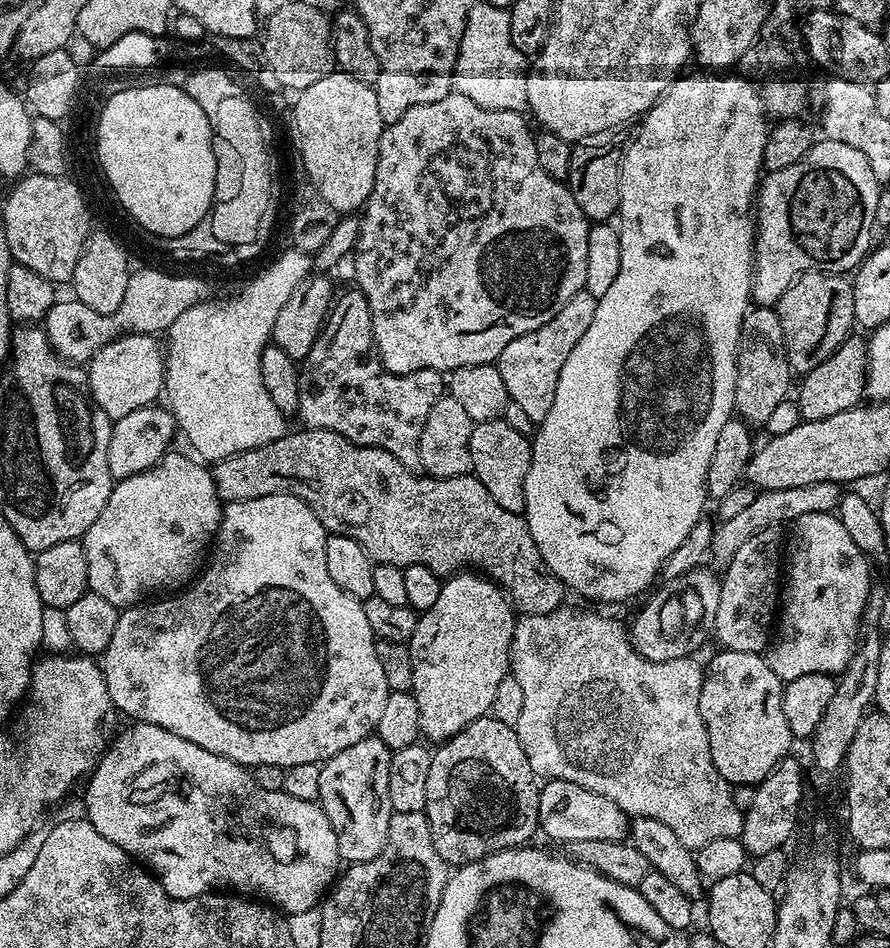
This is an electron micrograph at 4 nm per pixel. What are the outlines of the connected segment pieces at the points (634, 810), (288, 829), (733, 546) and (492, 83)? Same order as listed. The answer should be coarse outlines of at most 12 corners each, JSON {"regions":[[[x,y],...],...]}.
{"regions":[[[521,615],[515,730],[688,848],[739,837],[704,674],[616,620]],[[129,723],[86,818],[174,898],[310,910],[341,863],[315,800]],[[841,485],[757,491],[715,525],[711,563],[728,565],[758,530],[835,513]],[[478,2],[460,39],[455,91],[523,113],[530,60],[510,14]]]}

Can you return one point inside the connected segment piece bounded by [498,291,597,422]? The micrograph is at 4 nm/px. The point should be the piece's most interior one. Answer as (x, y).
(530, 366)

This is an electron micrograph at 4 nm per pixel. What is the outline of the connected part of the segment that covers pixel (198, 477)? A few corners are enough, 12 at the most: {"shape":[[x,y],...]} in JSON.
{"shape":[[176,451],[115,481],[82,537],[121,610],[191,585],[220,526]]}

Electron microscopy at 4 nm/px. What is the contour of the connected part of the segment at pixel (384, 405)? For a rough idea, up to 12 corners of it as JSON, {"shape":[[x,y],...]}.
{"shape":[[335,297],[298,420],[420,468],[446,380],[384,369],[370,306]]}

